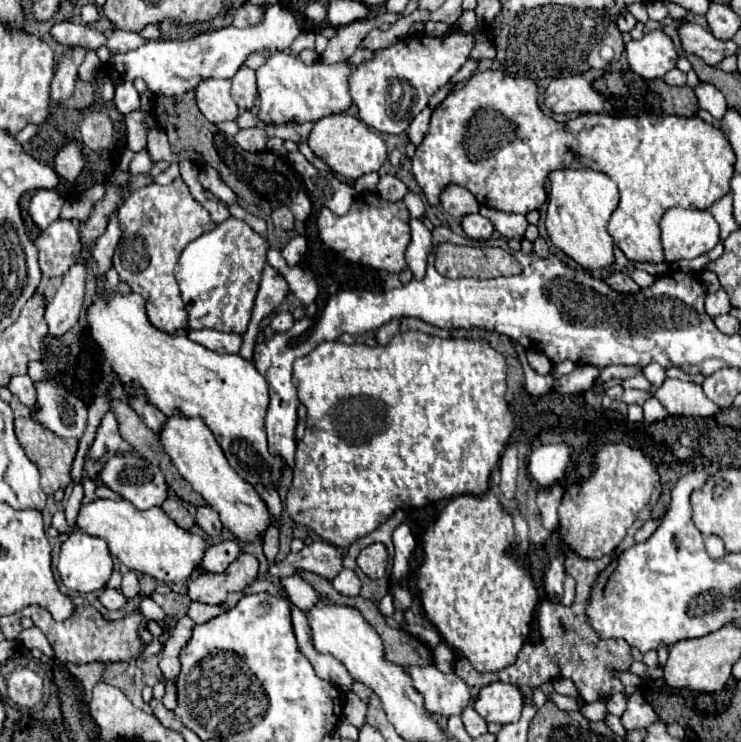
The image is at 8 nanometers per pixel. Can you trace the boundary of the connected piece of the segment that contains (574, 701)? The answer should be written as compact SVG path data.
M551 693L551 699L555 701L555 705L563 711L577 711L585 705L585 699L583 697L567 697L567 695L559 695L559 693Z

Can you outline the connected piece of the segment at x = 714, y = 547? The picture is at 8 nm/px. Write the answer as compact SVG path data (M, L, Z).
M709 535L705 537L705 547L707 547L707 553L713 557L713 559L721 559L725 555L725 549L723 549L723 541L715 535Z

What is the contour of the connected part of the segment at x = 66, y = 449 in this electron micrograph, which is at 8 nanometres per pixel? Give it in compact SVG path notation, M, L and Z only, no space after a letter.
M31 417L15 419L15 435L17 435L21 447L25 449L27 457L39 467L41 487L43 487L45 495L53 495L57 489L65 489L67 485L71 485L71 465L73 465L73 459L75 459L75 453L77 453L77 439L57 437L51 431L43 429Z

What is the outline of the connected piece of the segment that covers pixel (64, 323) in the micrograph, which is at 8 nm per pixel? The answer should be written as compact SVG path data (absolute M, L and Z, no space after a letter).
M81 261L65 273L63 285L59 287L59 291L45 309L49 337L61 339L77 323L83 299L85 299L85 265Z

